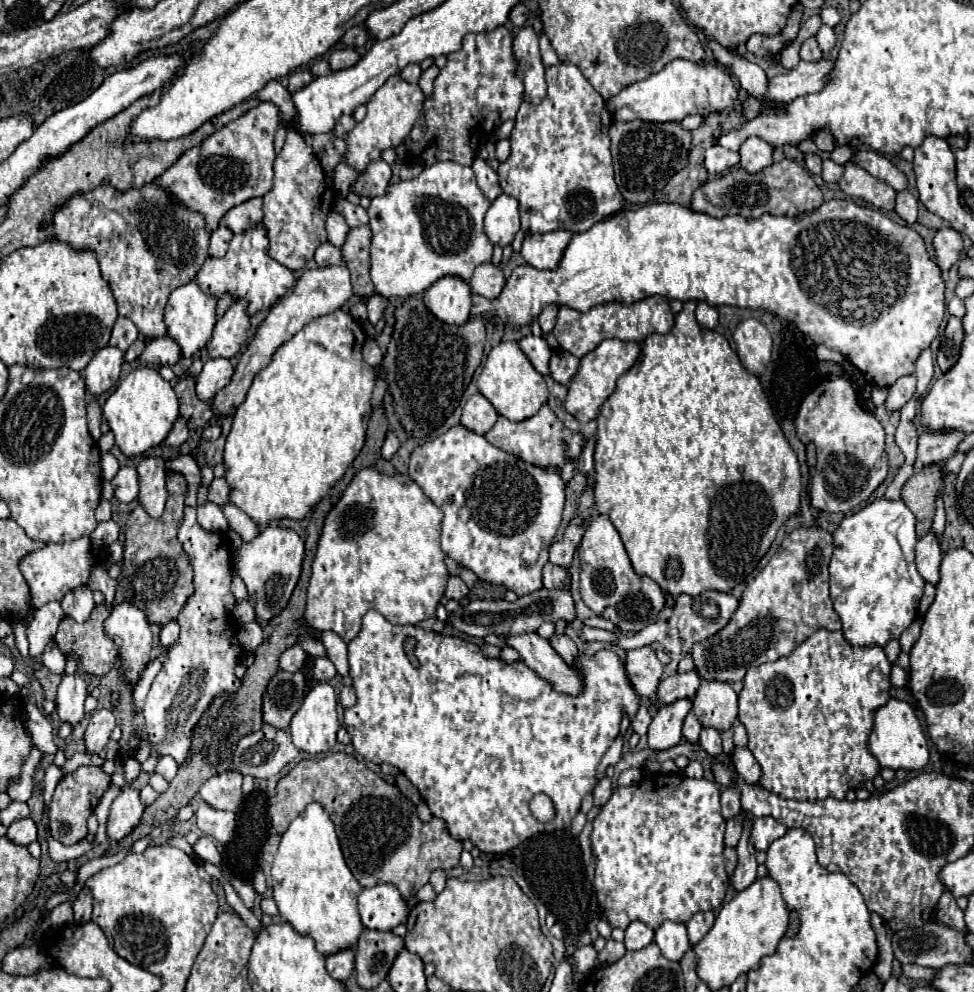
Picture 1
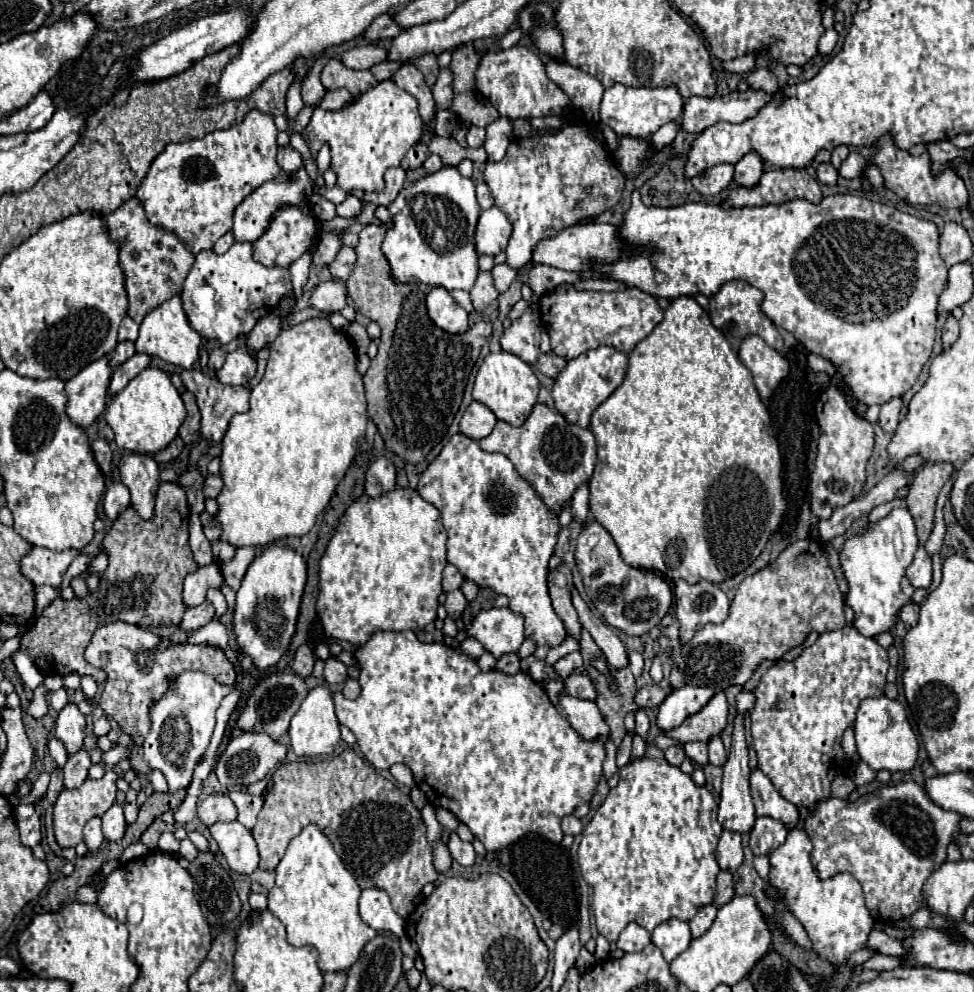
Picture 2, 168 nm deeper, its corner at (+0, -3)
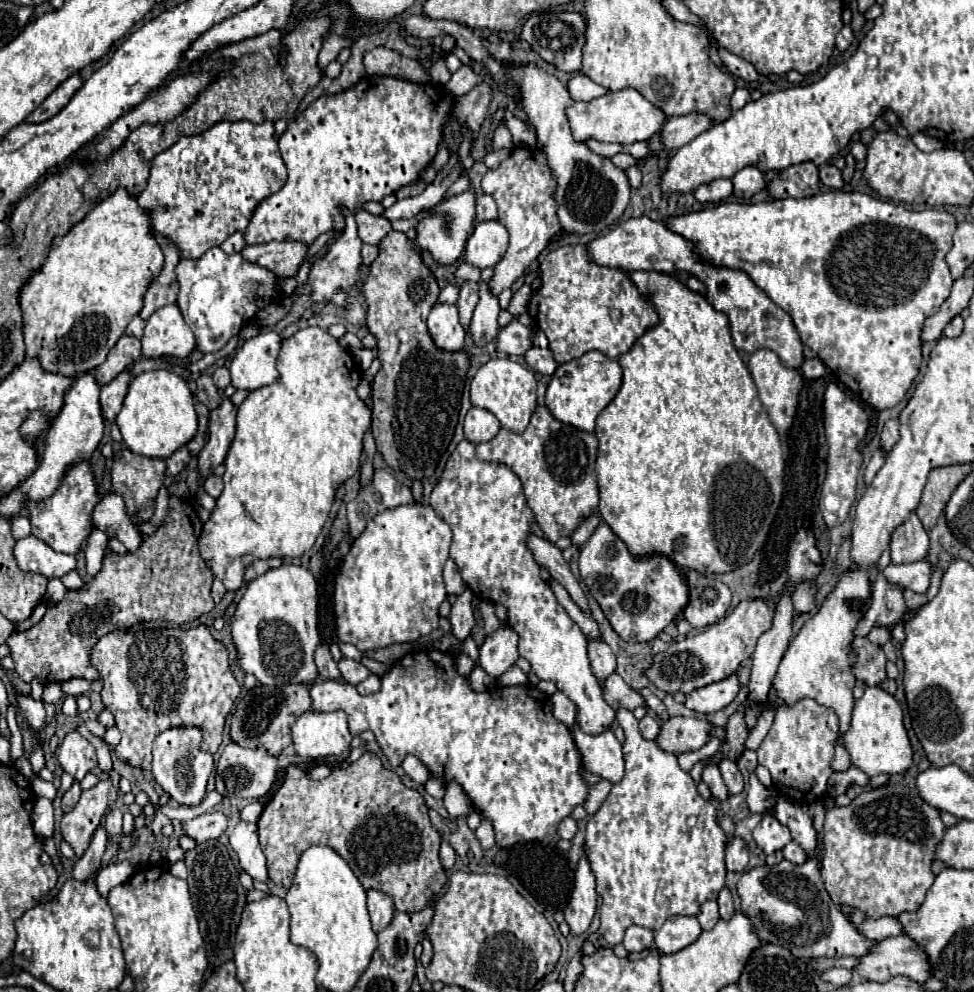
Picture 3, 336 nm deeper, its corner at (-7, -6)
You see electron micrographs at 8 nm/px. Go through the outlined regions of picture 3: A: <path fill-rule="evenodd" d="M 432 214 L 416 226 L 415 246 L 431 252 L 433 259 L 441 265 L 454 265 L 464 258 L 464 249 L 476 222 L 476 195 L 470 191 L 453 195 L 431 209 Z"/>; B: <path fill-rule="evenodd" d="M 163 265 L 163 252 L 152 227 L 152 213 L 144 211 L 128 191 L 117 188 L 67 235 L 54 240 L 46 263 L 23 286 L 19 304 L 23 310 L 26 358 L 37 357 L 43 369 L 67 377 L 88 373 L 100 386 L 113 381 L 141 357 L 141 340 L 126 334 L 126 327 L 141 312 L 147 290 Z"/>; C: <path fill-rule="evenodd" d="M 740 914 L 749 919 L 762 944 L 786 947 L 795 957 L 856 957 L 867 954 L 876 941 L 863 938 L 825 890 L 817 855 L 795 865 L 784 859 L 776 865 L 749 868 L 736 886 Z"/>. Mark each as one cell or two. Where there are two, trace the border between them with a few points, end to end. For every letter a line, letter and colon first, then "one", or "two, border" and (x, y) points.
A: one
B: two, border (125, 334), (110, 348), (104, 360), (87, 372)
C: one

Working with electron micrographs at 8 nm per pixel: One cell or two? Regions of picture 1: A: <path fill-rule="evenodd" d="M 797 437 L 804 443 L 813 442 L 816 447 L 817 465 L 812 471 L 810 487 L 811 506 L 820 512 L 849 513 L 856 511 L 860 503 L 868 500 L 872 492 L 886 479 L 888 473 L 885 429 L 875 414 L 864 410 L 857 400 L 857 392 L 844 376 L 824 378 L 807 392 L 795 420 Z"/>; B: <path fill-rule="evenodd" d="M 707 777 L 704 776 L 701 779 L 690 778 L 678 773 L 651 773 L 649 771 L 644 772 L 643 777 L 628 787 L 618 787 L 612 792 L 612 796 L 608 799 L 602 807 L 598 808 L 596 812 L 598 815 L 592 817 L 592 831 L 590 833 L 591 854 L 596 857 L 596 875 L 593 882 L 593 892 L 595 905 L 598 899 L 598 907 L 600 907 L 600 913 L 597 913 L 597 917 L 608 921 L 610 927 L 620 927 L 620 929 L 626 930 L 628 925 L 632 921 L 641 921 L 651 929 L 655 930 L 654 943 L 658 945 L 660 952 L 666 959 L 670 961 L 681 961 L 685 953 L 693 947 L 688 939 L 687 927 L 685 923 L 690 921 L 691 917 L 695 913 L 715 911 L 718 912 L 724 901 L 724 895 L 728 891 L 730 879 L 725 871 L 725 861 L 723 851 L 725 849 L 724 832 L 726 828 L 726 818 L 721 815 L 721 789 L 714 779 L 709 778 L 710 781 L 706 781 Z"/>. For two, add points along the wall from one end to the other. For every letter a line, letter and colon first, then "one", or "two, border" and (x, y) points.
A: one
B: two, border (684, 923), (668, 919), (664, 920), (654, 929)

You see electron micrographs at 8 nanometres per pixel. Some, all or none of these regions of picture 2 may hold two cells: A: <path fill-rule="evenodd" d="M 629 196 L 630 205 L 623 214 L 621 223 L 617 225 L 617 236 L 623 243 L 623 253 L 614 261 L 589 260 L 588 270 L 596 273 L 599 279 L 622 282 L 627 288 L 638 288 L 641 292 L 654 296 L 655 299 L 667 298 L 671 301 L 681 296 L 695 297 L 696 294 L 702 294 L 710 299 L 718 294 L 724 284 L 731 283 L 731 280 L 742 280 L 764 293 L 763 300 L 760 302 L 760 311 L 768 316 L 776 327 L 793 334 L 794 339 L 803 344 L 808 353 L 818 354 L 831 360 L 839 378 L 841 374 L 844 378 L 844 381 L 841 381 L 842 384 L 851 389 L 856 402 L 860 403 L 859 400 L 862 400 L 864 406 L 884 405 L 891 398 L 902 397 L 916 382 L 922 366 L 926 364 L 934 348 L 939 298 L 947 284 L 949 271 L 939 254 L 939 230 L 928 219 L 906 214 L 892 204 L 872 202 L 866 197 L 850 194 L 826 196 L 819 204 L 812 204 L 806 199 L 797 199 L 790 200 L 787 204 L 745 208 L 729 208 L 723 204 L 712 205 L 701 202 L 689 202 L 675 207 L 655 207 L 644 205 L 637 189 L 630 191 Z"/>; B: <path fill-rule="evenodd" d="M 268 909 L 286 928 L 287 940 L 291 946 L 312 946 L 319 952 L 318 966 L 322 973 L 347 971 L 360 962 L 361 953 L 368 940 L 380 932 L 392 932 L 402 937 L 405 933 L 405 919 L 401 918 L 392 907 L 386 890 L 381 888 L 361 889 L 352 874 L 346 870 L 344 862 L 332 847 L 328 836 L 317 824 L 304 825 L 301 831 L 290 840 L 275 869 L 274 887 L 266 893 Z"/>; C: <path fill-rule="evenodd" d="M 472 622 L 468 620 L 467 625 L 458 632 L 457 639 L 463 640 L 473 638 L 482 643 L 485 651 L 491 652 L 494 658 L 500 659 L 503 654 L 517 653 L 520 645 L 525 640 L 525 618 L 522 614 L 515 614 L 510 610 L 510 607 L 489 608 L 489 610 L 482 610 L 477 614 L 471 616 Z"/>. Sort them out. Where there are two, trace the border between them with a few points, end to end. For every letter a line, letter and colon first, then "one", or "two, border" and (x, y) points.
A: one
B: two, border (361, 889), (358, 899), (359, 916), (376, 933)
C: one

